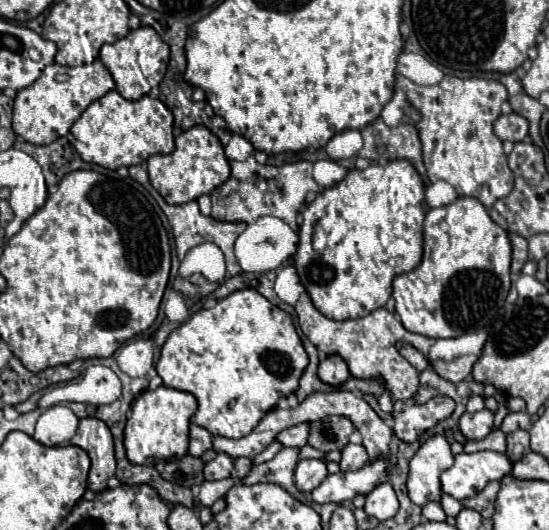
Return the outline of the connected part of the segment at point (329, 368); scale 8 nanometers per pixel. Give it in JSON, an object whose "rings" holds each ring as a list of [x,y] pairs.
{"rings":[[[329,355],[319,363],[319,377],[329,385],[341,385],[349,377],[347,363],[339,355]]]}

